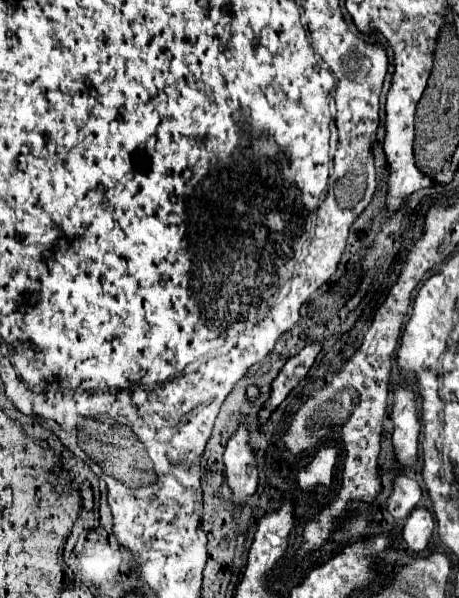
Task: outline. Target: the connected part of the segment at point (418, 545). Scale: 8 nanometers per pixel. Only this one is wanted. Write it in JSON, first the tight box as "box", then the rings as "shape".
{"box":[402,508,434,552],"shape":[[[416,508],[412,514],[406,518],[406,526],[402,530],[404,542],[412,552],[422,552],[428,546],[428,540],[432,538],[434,530],[434,516],[428,508]]]}

